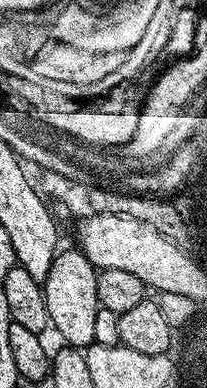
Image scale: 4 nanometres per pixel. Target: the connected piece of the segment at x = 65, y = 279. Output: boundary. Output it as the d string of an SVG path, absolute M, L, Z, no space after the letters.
M62 248L53 257L51 270L41 283L41 292L47 303L50 324L63 334L68 346L85 349L94 343L95 320L101 308L97 293L99 271L82 251L72 248Z

